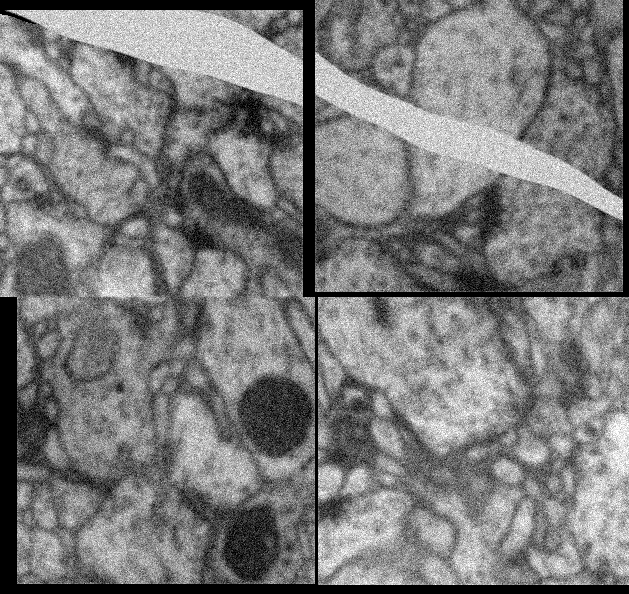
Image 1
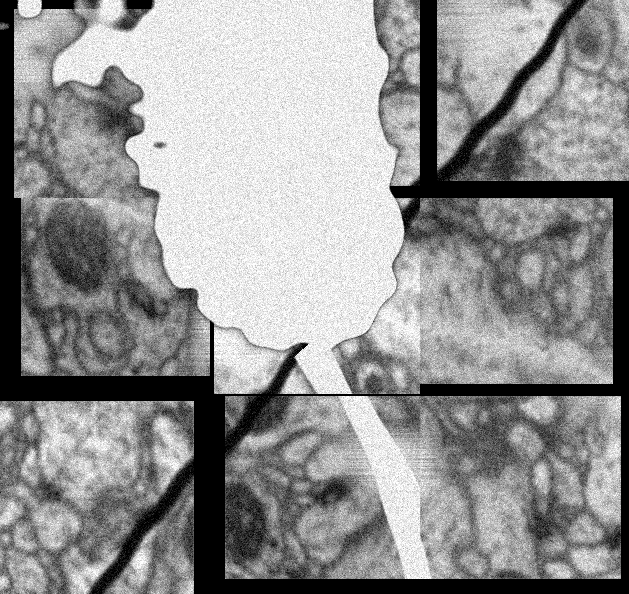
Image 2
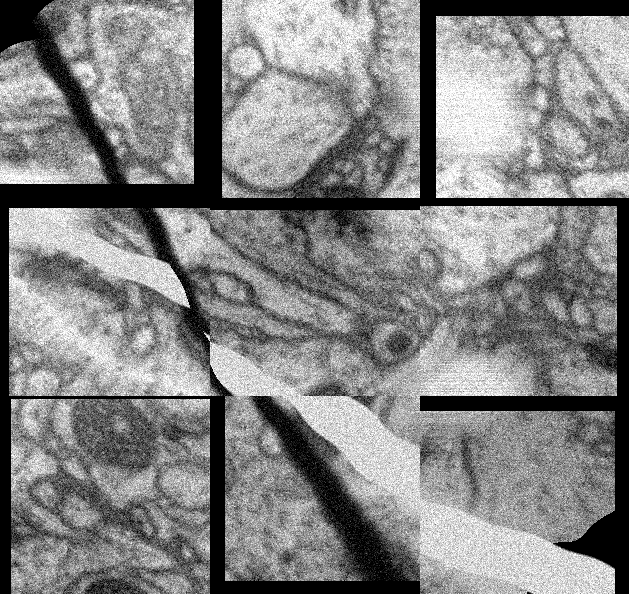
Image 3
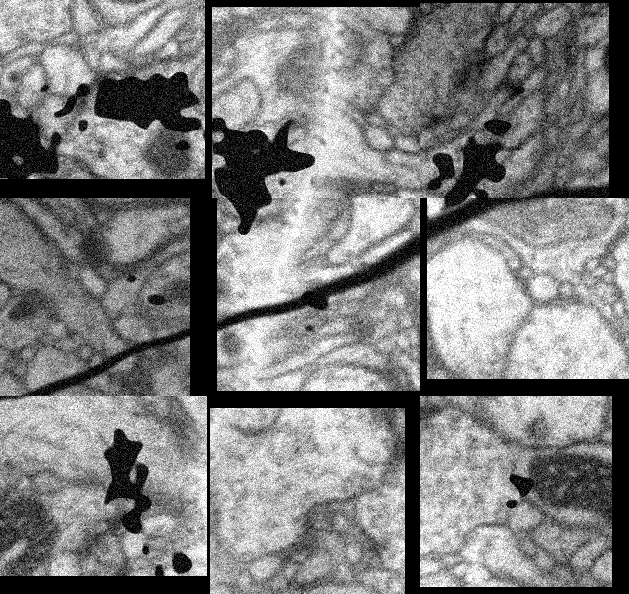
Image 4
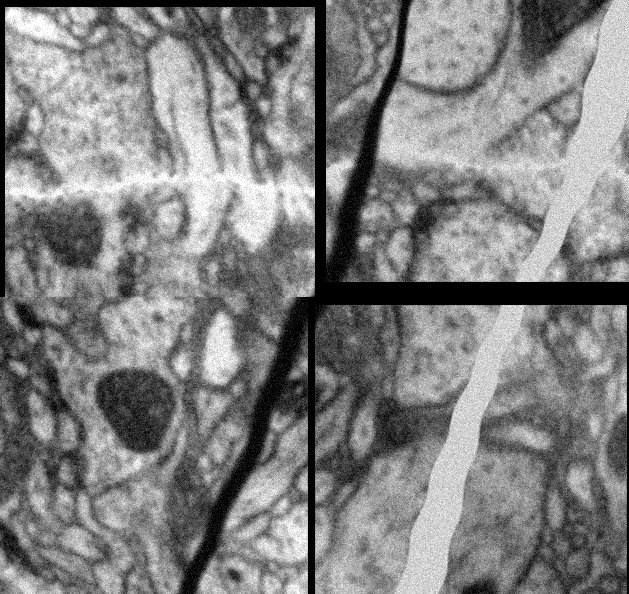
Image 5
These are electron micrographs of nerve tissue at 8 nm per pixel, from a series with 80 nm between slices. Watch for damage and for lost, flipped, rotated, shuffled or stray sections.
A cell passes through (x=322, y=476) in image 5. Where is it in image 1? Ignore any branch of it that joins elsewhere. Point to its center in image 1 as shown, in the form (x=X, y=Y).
(x=325, y=481)

